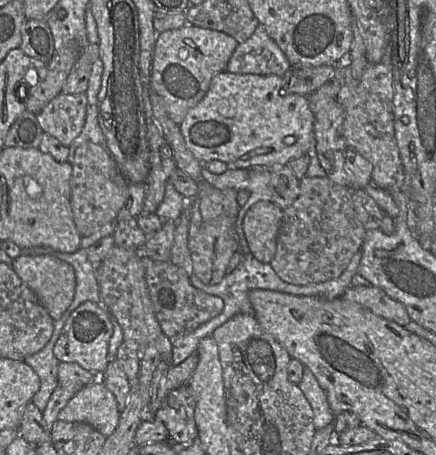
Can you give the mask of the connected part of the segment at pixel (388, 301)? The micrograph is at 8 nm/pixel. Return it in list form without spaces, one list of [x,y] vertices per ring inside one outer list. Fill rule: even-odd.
[[[350,286],[342,298],[356,302],[375,315],[406,326],[411,318],[403,304],[389,297],[381,288],[375,286]]]

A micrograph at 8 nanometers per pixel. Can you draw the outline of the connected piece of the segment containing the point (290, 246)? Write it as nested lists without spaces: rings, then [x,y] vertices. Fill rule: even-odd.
[[[305,176],[299,180],[297,198],[288,208],[283,210],[276,253],[270,265],[283,281],[293,285],[322,283],[337,278],[346,269],[352,256],[361,249],[365,233],[366,230],[353,207],[351,187],[338,185],[327,176]]]

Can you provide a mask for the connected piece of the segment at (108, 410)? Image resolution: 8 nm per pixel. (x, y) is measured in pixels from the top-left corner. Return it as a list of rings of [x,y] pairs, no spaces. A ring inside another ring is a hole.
[[[96,381],[78,391],[60,411],[58,419],[89,424],[108,438],[118,427],[120,415],[113,393]]]

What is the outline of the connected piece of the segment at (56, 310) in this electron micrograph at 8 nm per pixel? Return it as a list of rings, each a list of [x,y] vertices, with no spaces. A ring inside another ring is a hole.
[[[26,255],[13,259],[12,268],[33,291],[53,320],[59,320],[71,305],[76,293],[76,274],[67,262],[51,255]]]

